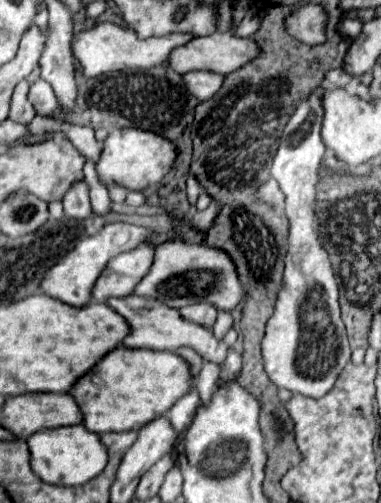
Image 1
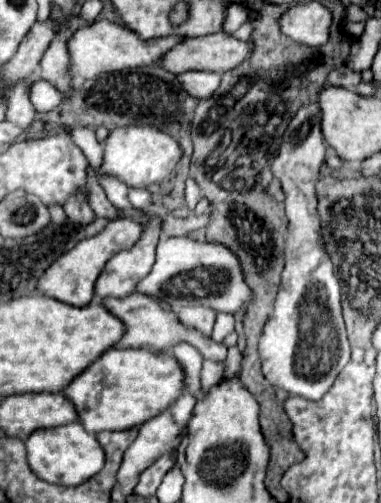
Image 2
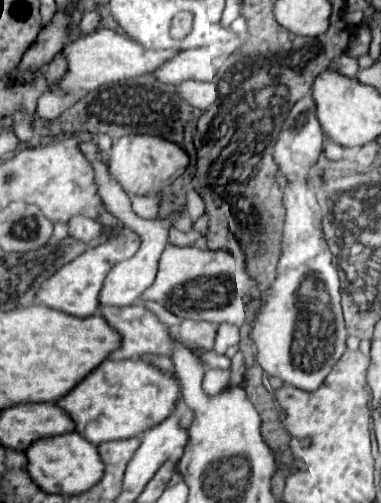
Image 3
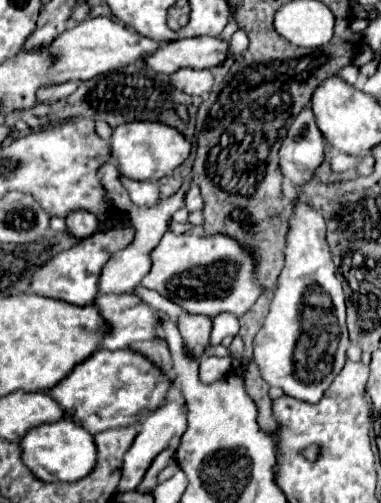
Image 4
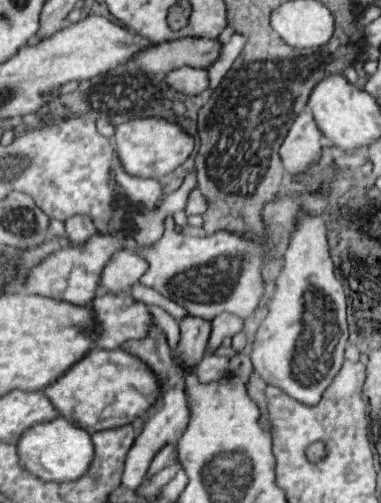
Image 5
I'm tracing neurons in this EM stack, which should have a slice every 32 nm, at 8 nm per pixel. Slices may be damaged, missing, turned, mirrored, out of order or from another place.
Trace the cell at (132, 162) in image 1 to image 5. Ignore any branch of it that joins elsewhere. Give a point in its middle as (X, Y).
(150, 148)

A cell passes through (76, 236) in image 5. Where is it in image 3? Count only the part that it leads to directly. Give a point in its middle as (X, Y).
(84, 230)

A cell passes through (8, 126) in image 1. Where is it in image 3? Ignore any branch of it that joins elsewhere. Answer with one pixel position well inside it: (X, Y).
(7, 142)

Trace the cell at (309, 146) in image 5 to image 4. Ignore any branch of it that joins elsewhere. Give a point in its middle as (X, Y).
(303, 151)

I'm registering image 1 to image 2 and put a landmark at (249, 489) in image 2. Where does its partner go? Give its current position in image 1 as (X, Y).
(249, 489)

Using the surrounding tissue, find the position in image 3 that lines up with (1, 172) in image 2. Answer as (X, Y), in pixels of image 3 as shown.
(4, 183)

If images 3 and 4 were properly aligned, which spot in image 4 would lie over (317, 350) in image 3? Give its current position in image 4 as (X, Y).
(320, 361)

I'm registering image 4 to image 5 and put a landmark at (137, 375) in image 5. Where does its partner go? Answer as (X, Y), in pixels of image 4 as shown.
(137, 375)

